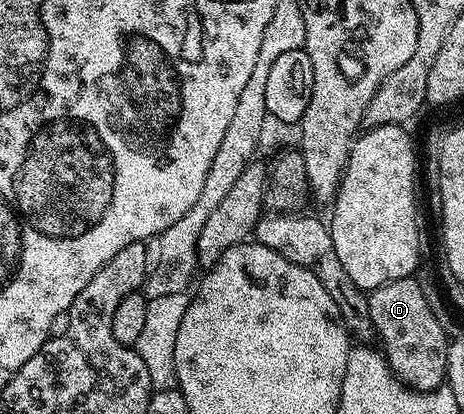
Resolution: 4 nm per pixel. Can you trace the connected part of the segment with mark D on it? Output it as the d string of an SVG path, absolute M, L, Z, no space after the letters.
M416 276L395 279L368 294L369 318L374 334L381 336L380 348L390 371L411 389L429 393L442 388L447 378L447 336L429 297Z

